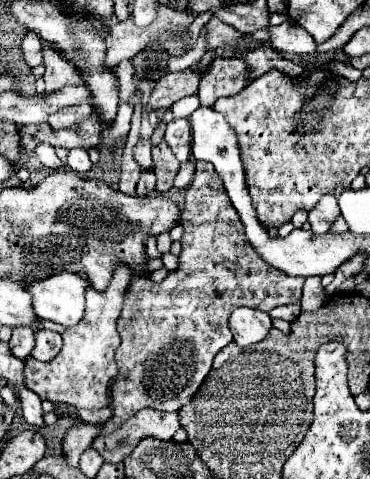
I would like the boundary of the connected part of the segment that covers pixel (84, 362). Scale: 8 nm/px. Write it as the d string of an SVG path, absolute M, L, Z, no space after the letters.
M118 260L112 272L112 280L104 292L98 292L92 286L88 286L88 292L84 296L86 298L84 320L80 320L80 324L66 328L62 332L64 346L60 354L56 354L52 362L41 362L32 357L25 362L26 386L32 388L42 400L64 402L76 408L108 406L110 402L108 388L110 388L110 382L118 374L118 368L114 362L114 352L120 344L120 336L116 332L116 320L122 310L124 292L134 276L136 276L134 268Z

